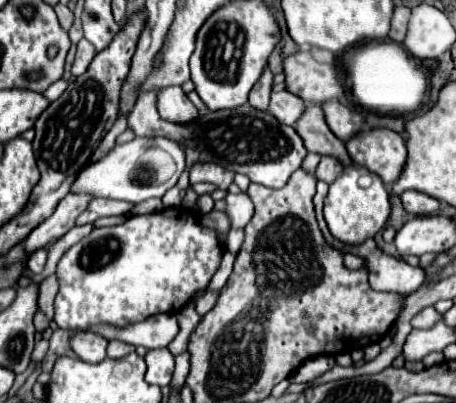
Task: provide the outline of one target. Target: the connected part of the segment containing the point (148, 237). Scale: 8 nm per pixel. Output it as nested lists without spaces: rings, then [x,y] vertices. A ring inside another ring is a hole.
[[[170,207],[150,215],[128,217],[116,227],[92,229],[82,241],[70,247],[56,269],[60,291],[54,301],[54,321],[62,329],[90,329],[98,323],[126,327],[156,313],[178,313],[194,297],[194,293],[208,289],[212,275],[218,271],[224,247],[216,229],[204,227],[200,215],[186,207]]]

